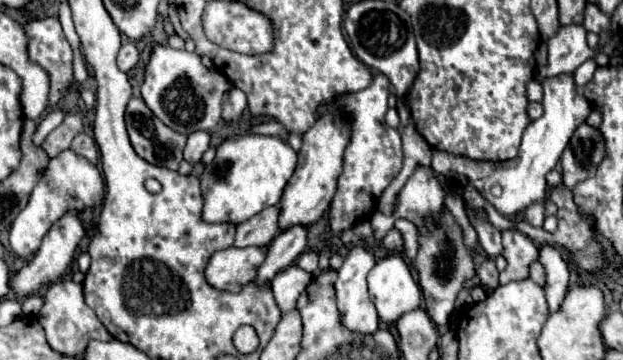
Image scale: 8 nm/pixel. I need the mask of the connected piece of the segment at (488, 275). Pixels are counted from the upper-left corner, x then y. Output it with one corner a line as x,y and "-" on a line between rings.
487,257
481,265
479,265
479,269
477,269
477,277
479,277
479,281
481,281
481,287
483,289
495,289
497,285
499,285
499,271
497,271
497,267
495,267
495,259
491,259
491,257

